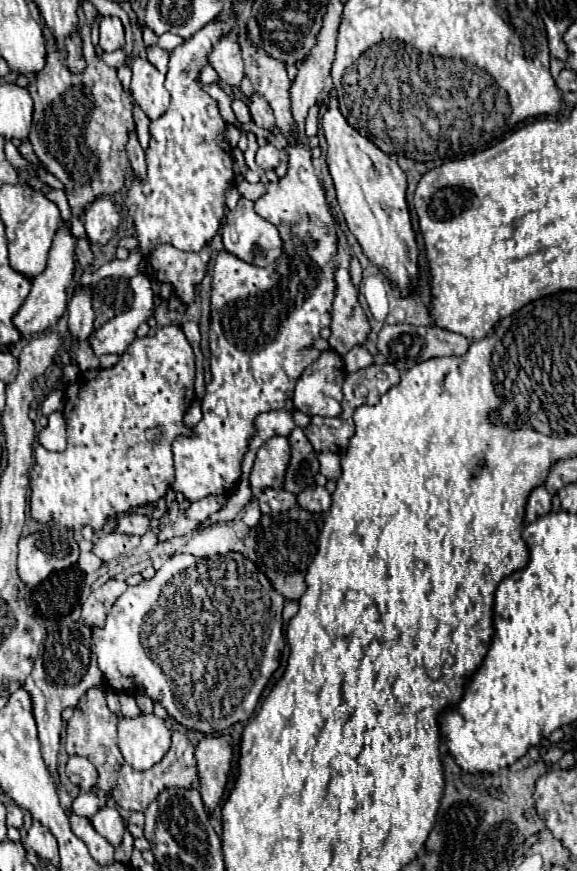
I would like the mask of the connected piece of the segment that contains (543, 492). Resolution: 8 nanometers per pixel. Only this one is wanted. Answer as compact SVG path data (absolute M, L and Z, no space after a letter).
M536 486L536 488L530 492L528 502L526 502L526 520L528 520L528 522L534 522L536 518L546 516L546 514L550 512L550 508L552 508L550 500L552 500L550 492L548 492L544 486Z

